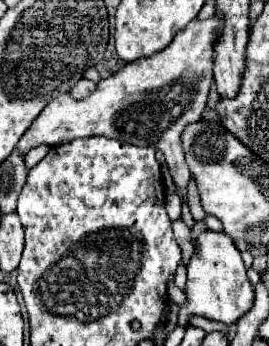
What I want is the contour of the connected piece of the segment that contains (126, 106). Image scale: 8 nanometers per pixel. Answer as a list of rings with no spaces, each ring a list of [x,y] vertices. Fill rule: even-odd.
[[[214,16],[204,22],[194,20],[176,34],[166,50],[126,64],[122,70],[100,80],[98,88],[88,98],[74,100],[70,94],[60,94],[38,114],[20,138],[16,150],[26,154],[40,144],[60,146],[88,136],[106,136],[134,146],[154,146],[162,150],[178,194],[186,198],[190,170],[184,160],[182,130],[190,126],[190,122],[198,122],[206,106],[212,82],[212,42],[218,28],[222,28],[222,22]]]

